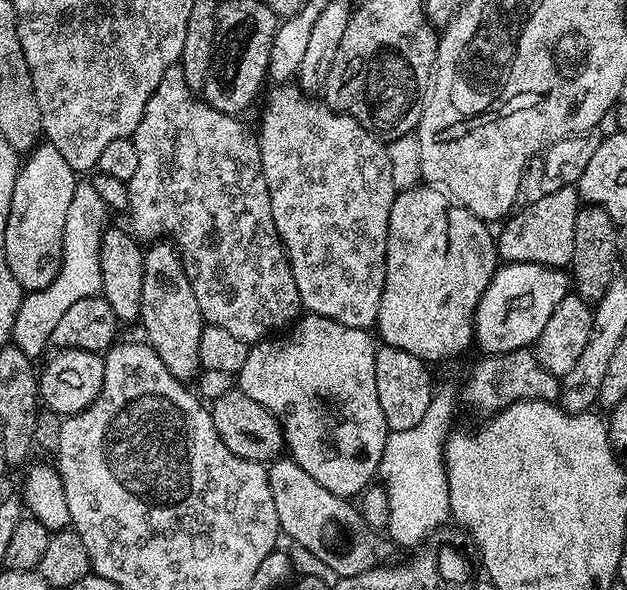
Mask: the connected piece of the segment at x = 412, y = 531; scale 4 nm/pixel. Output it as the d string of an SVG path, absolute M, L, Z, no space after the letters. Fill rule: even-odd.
M443 381L440 385L438 382L421 423L407 431L387 434L378 476L386 486L389 499L389 523L386 532L396 546L422 546L426 542L423 540L451 517L443 446L453 432L451 424L455 421L455 408L458 405L461 405L460 386L451 381Z

